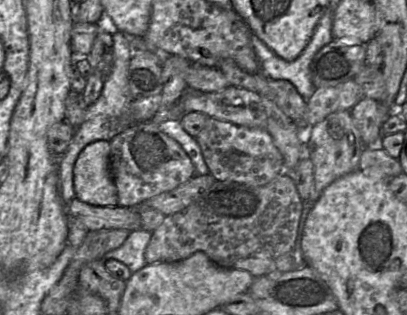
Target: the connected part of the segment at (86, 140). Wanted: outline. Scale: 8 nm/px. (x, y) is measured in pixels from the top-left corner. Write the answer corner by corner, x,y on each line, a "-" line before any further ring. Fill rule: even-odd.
113,30
114,59
110,74
105,77
103,89
98,100
88,107
84,122
75,129
74,137
66,152
58,160
59,194
66,205
76,198
73,182
74,164
81,151
90,143
98,140
112,140
117,134
124,131
124,125
118,119
127,110
130,102
130,88
128,83
128,68
132,57
129,36
119,30

